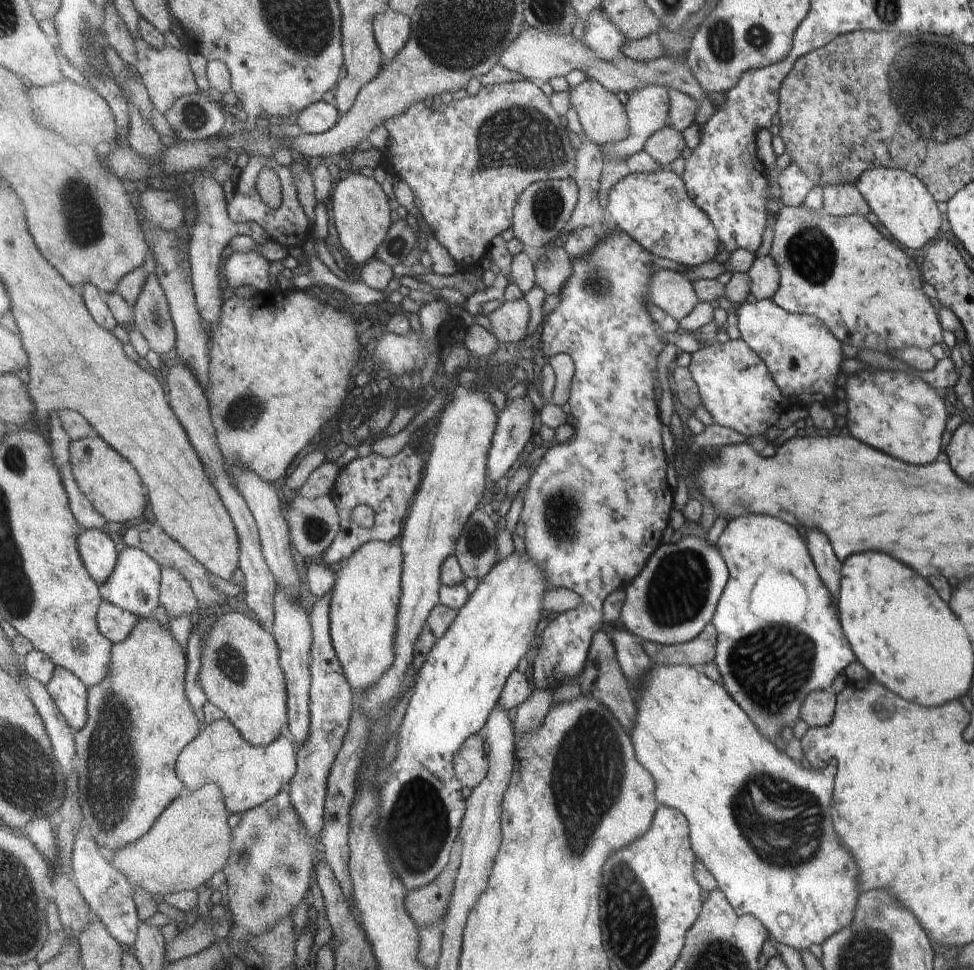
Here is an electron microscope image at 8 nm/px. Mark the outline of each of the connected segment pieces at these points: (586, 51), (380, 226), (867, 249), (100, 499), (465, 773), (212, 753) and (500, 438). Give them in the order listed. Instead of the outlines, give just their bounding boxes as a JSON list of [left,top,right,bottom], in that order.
[[500,26,714,126],[330,172,393,264],[768,204,942,352],[72,437,147,528],[455,734,490,788],[176,718,298,814],[488,396,535,483]]

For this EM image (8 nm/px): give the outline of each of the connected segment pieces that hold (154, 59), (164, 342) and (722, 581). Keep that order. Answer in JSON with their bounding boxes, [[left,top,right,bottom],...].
[[135,38,199,115],[133,273,177,354],[620,537,728,645]]

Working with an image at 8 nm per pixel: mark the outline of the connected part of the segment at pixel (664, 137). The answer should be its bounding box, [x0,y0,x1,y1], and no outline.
[644,126,687,168]

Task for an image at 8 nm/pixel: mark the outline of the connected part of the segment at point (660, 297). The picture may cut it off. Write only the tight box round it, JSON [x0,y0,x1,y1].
[652,269,699,320]

